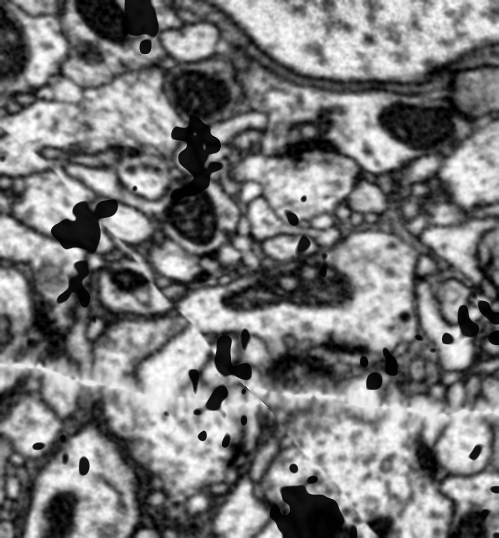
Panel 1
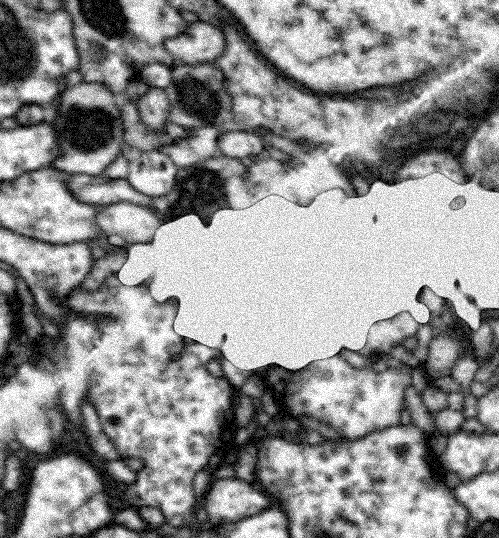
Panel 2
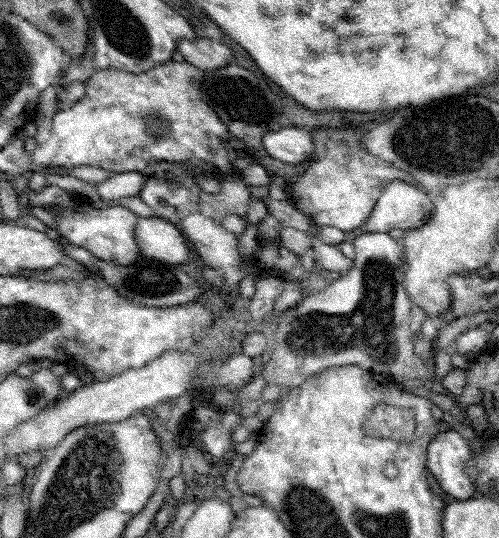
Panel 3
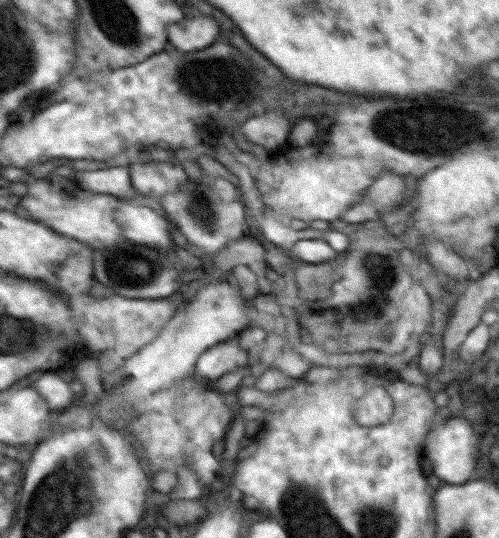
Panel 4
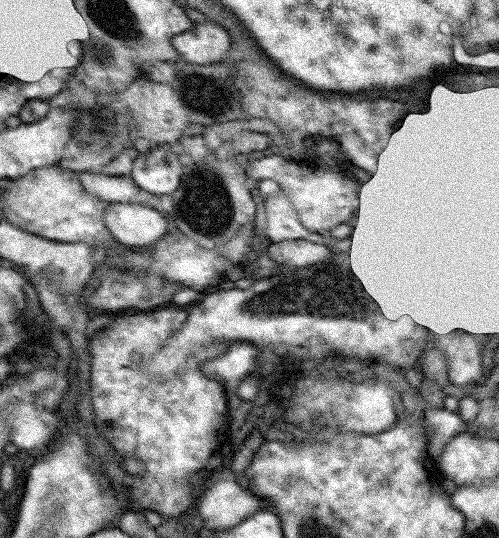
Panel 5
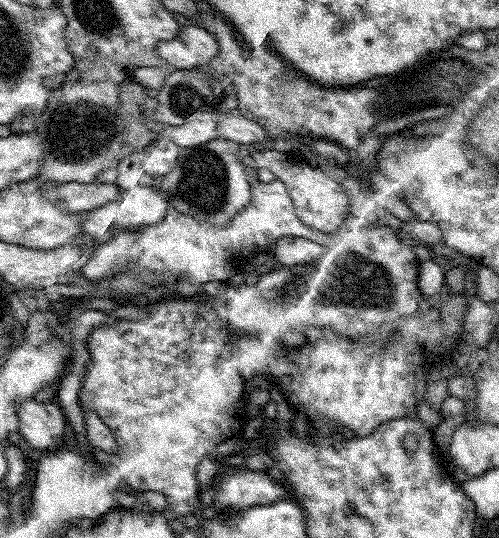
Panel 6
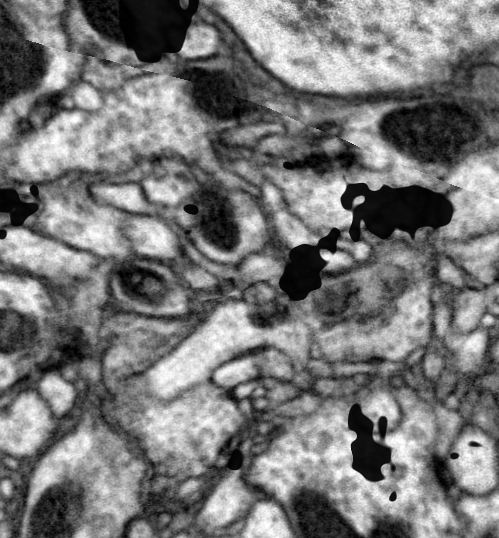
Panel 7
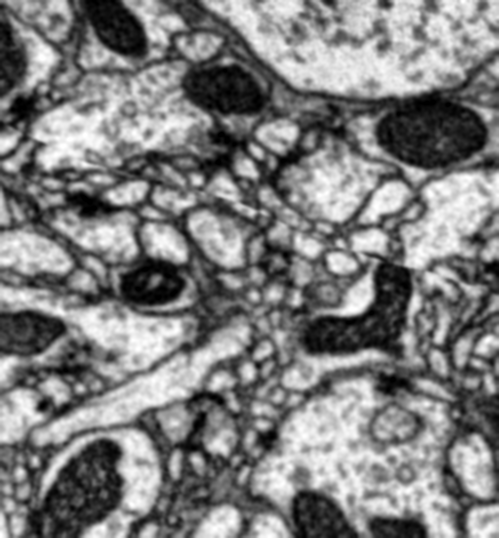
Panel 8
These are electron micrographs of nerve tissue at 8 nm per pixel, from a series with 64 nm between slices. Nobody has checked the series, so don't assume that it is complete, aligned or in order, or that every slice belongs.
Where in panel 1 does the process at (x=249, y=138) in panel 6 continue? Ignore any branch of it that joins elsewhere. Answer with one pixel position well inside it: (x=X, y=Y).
(x=247, y=140)

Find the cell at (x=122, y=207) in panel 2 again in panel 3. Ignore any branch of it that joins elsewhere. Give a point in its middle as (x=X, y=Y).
(x=162, y=241)

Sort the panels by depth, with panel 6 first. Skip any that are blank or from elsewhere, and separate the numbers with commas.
6, 2, 5, 1, 7, 4, 8, 3

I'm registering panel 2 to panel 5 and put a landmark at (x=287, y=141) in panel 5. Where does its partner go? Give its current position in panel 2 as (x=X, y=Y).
(x=283, y=144)

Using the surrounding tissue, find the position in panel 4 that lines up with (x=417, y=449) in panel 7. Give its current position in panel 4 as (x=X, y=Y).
(x=403, y=441)

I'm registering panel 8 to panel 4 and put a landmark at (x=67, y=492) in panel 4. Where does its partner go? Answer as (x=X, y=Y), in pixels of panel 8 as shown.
(x=79, y=496)

